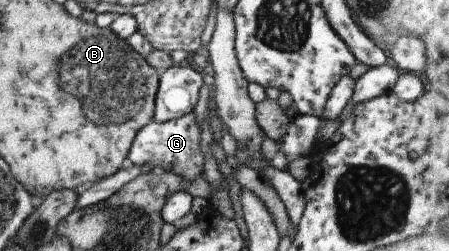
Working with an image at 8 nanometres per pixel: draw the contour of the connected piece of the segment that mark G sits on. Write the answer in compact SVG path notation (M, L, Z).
M193 112L166 122L153 120L136 133L127 157L132 165L148 165L152 172L155 169L168 171L189 184L204 174L204 153L200 148L200 140L200 125Z

